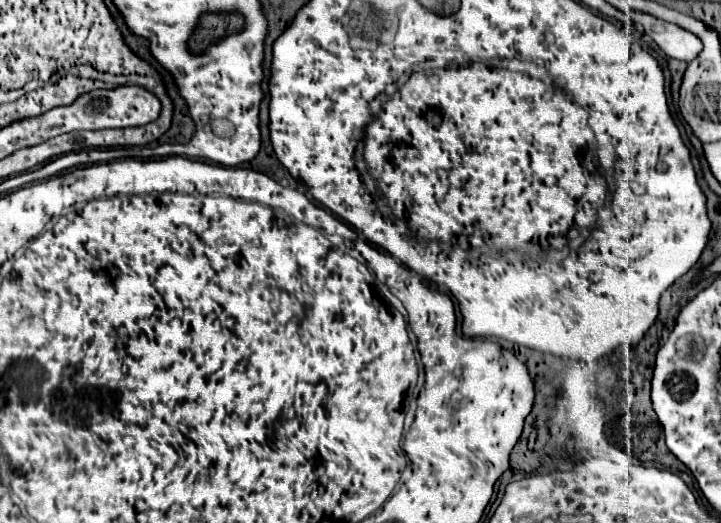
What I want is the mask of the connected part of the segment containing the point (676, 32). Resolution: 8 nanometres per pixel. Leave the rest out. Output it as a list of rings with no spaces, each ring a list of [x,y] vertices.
[[[642,11],[634,13],[632,17],[634,17],[634,21],[638,21],[644,27],[644,33],[650,35],[656,41],[656,45],[668,57],[690,63],[702,51],[702,41],[694,33],[690,33],[690,31],[678,27],[678,25],[656,19],[654,15],[648,15],[648,13],[642,13]]]

